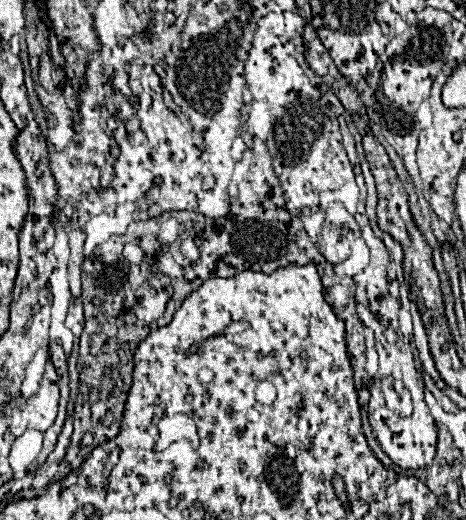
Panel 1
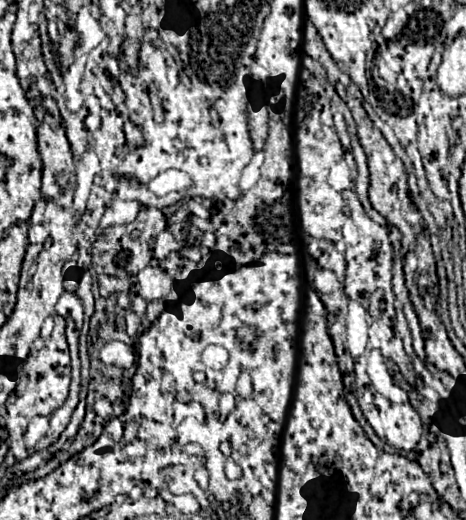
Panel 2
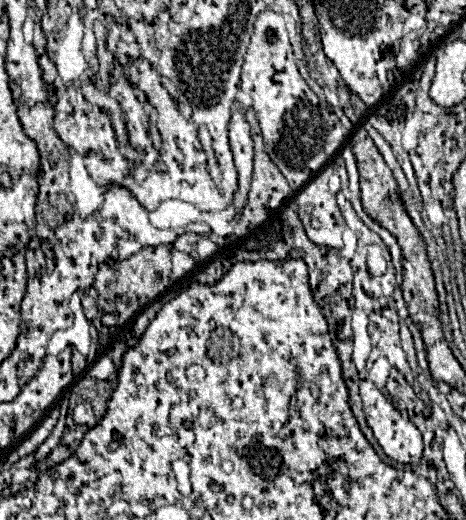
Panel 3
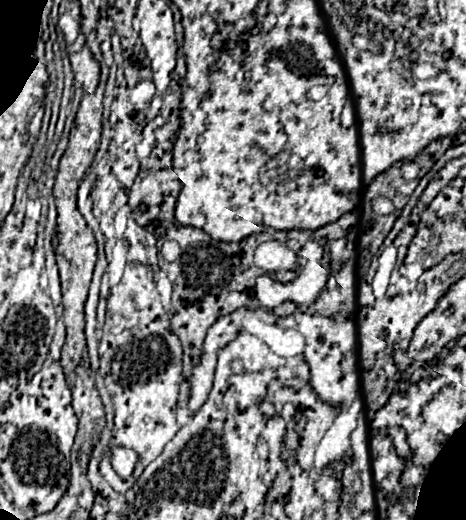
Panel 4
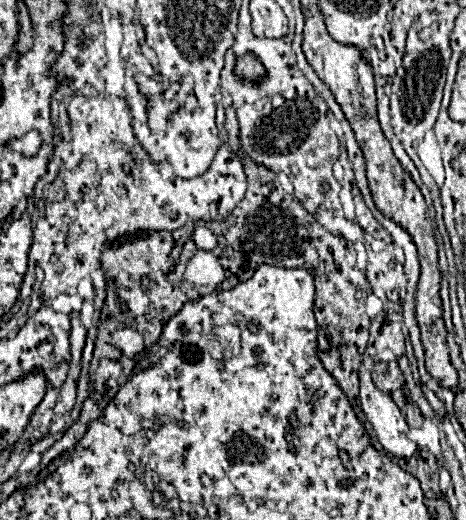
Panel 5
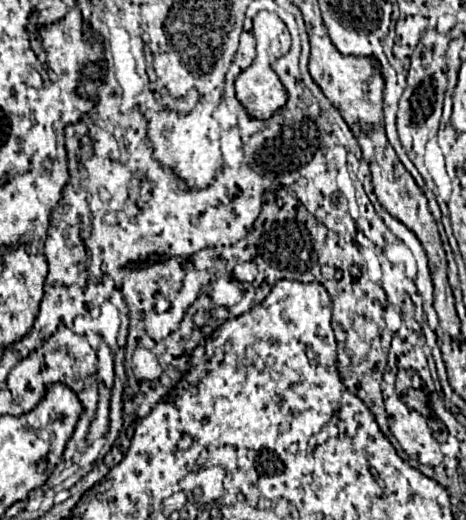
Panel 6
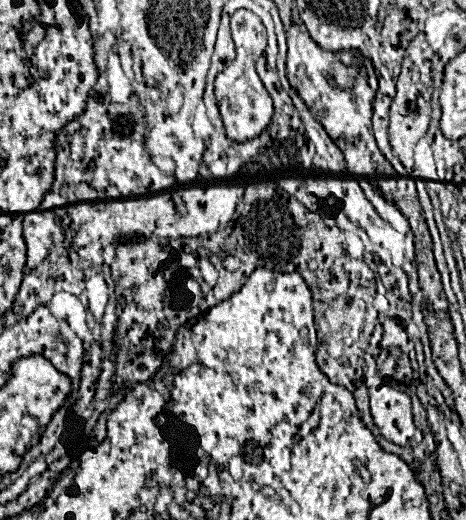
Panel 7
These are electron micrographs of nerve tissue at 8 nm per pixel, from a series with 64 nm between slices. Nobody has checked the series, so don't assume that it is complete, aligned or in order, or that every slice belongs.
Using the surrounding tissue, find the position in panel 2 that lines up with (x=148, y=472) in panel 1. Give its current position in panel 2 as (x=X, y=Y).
(x=162, y=452)

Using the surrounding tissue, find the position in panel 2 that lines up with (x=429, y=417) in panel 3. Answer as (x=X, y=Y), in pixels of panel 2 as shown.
(x=424, y=402)

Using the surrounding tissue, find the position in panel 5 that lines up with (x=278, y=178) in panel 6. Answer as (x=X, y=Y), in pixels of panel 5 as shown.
(x=264, y=164)

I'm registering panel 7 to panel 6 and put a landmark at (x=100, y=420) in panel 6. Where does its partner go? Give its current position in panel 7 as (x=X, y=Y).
(x=77, y=402)

